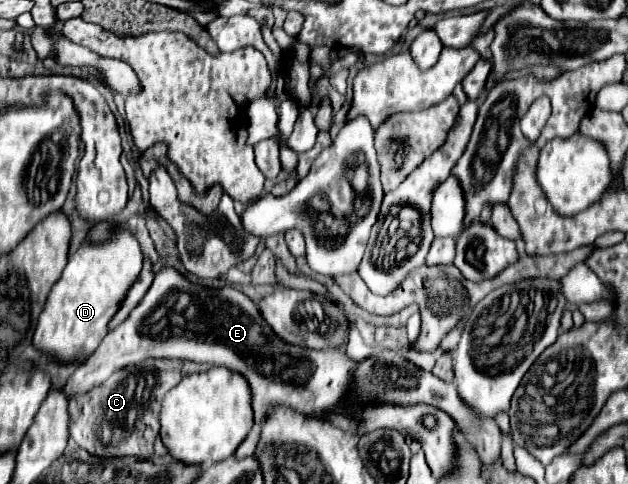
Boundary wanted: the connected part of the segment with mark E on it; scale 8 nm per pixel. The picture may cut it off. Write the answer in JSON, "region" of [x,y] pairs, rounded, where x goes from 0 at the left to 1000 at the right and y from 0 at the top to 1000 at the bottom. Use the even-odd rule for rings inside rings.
{"region":[[[261,548],[248,564],[232,614],[217,630],[204,659],[162,700],[159,717],[118,762],[105,795],[96,804],[108,824],[115,824],[118,816],[140,812],[169,787],[185,762],[194,762],[207,750],[223,750],[236,738],[303,742],[312,750],[328,746],[338,754],[357,754],[385,771],[398,787],[404,882],[376,928],[382,948],[404,936],[417,878],[433,837],[452,837],[478,853],[503,857],[529,849],[545,833],[557,795],[557,767],[567,754],[541,721],[500,725],[446,705],[446,696],[433,688],[430,671],[417,663],[411,630],[382,597],[369,589],[354,597],[322,593],[306,585],[280,552]]]}

